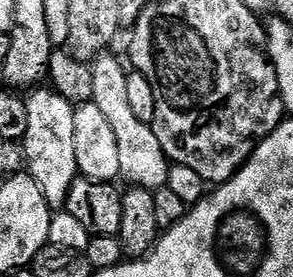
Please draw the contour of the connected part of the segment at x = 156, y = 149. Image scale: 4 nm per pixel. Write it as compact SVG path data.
M104 53L95 58L91 64L93 73L93 102L101 113L105 113L109 125L113 129L113 137L117 137L117 154L121 160L120 176L132 187L143 187L147 191L158 191L167 185L167 177L172 164L167 158L165 149L161 149L161 141L157 141L154 126L133 113L129 105L128 72L111 56Z

